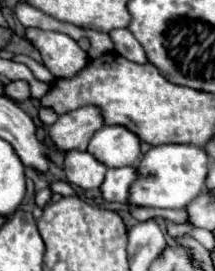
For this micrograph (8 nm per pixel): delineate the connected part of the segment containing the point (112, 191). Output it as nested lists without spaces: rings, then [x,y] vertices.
[[[119,167],[119,169],[107,169],[105,183],[101,185],[103,199],[107,201],[127,201],[129,189],[137,179],[137,167]]]

